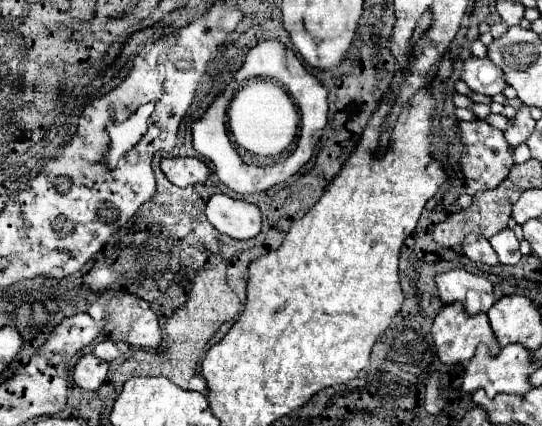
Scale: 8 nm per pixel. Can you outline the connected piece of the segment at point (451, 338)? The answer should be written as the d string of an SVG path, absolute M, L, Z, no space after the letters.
M450 303L446 305L434 319L432 325L432 337L434 337L434 345L436 345L436 353L440 357L442 363L466 363L474 357L474 351L478 347L478 343L486 343L492 351L492 355L496 355L500 351L500 345L494 337L494 331L490 329L488 323L488 315L486 313L478 313L478 315L468 315L464 311L462 303Z

